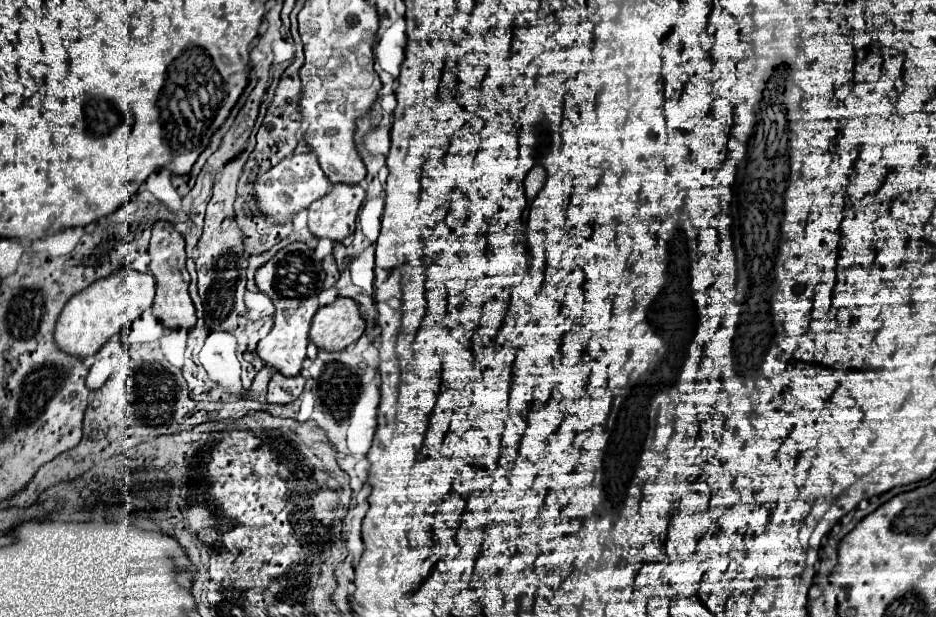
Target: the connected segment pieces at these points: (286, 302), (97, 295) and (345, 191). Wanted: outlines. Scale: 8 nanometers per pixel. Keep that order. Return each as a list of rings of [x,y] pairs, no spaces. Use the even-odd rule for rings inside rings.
[[[293,241],[287,247],[279,249],[275,257],[271,257],[255,273],[255,283],[259,291],[265,293],[275,305],[275,325],[271,333],[259,341],[257,353],[267,365],[273,365],[287,377],[301,371],[301,363],[307,355],[309,345],[309,325],[315,309],[319,309],[317,295],[323,289],[323,281],[325,273],[321,261],[313,259],[313,249],[309,249],[305,241]]]
[[[121,267],[119,271],[111,273],[105,279],[97,279],[87,289],[75,293],[71,301],[63,307],[57,329],[55,329],[55,343],[77,357],[87,357],[97,353],[105,341],[111,339],[117,331],[125,325],[133,323],[145,309],[153,305],[155,295],[155,279],[151,273],[135,271],[133,267]]]
[[[333,185],[333,189],[327,195],[323,195],[319,201],[313,201],[309,205],[309,231],[319,239],[327,237],[331,241],[343,241],[347,235],[355,231],[357,211],[365,195],[367,193],[363,185]]]

